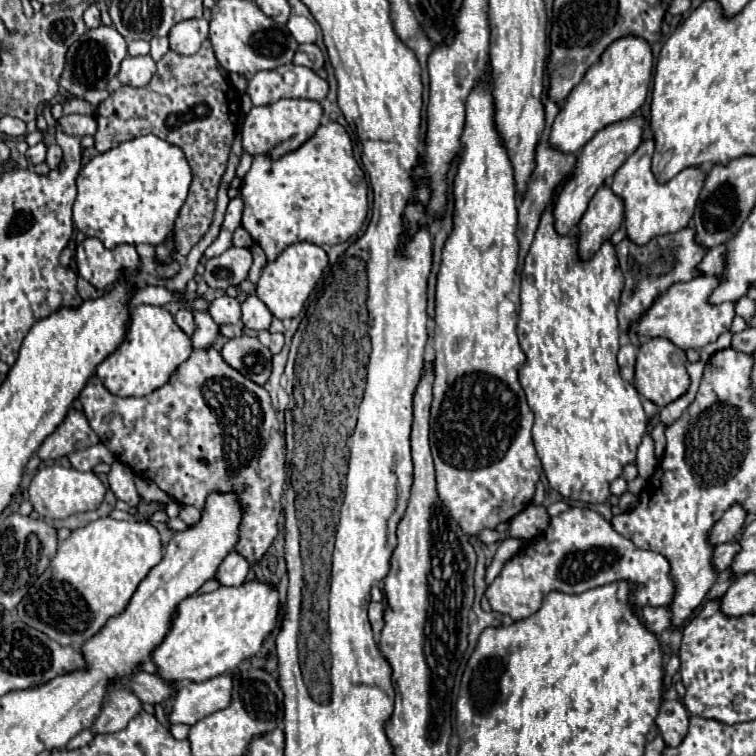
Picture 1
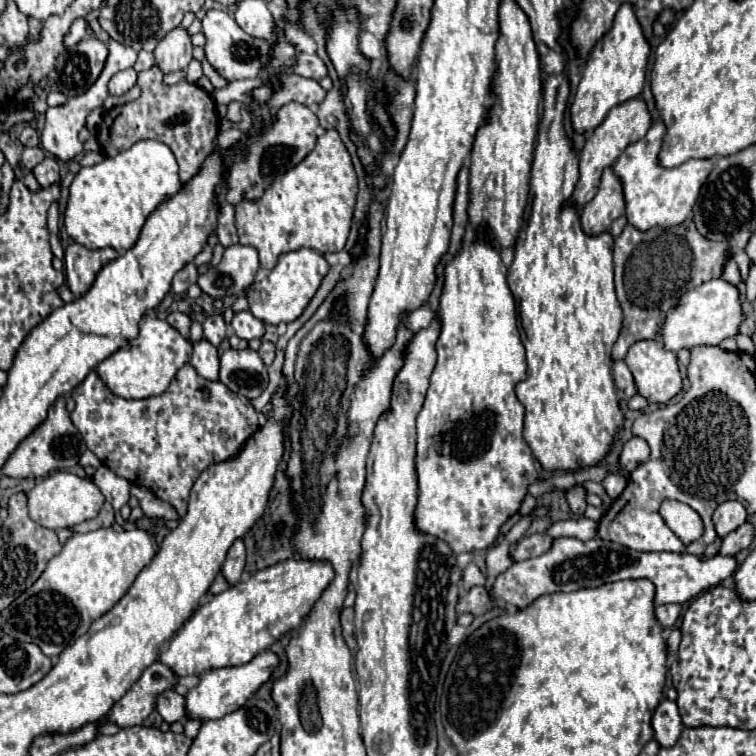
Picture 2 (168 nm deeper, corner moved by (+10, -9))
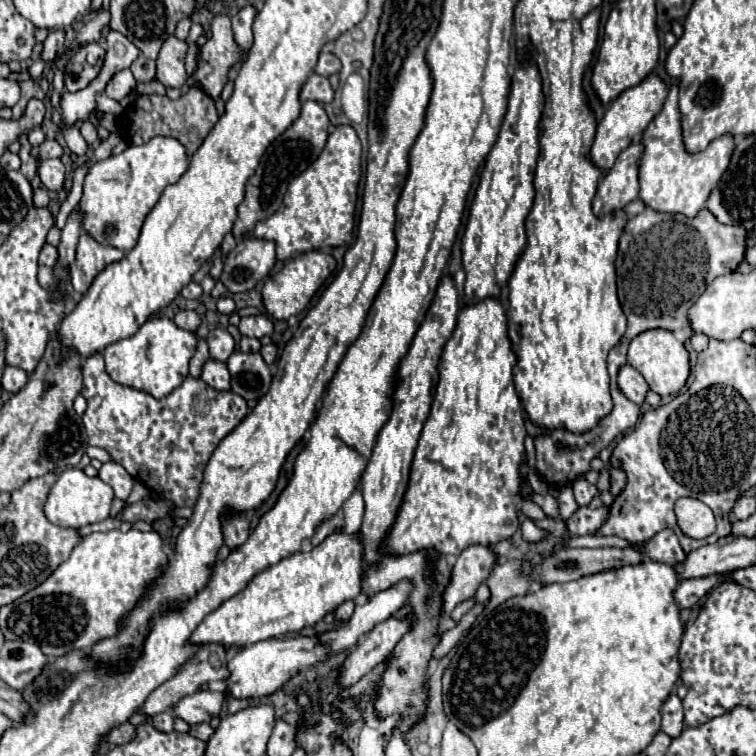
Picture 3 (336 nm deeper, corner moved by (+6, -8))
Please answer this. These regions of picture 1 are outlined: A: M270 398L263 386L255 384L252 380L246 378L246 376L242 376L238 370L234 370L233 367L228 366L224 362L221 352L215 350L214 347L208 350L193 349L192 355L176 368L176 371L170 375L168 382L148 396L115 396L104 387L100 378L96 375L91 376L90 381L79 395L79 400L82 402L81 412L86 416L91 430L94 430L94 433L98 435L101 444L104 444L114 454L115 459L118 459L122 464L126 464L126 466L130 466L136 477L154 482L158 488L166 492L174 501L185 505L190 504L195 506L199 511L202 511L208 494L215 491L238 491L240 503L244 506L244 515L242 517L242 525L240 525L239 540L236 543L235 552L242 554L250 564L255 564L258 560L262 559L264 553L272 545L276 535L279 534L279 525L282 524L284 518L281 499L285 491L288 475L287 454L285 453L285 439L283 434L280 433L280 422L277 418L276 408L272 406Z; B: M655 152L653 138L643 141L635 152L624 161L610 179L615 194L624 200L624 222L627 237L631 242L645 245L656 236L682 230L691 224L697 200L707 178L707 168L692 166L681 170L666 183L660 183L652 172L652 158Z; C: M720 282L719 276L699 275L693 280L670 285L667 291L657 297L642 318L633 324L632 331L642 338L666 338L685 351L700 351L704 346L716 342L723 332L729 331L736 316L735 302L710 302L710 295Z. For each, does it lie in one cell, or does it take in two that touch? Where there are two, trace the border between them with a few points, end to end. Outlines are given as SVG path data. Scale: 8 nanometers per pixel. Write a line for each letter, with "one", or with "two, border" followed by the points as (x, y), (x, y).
A: one
B: one
C: one

